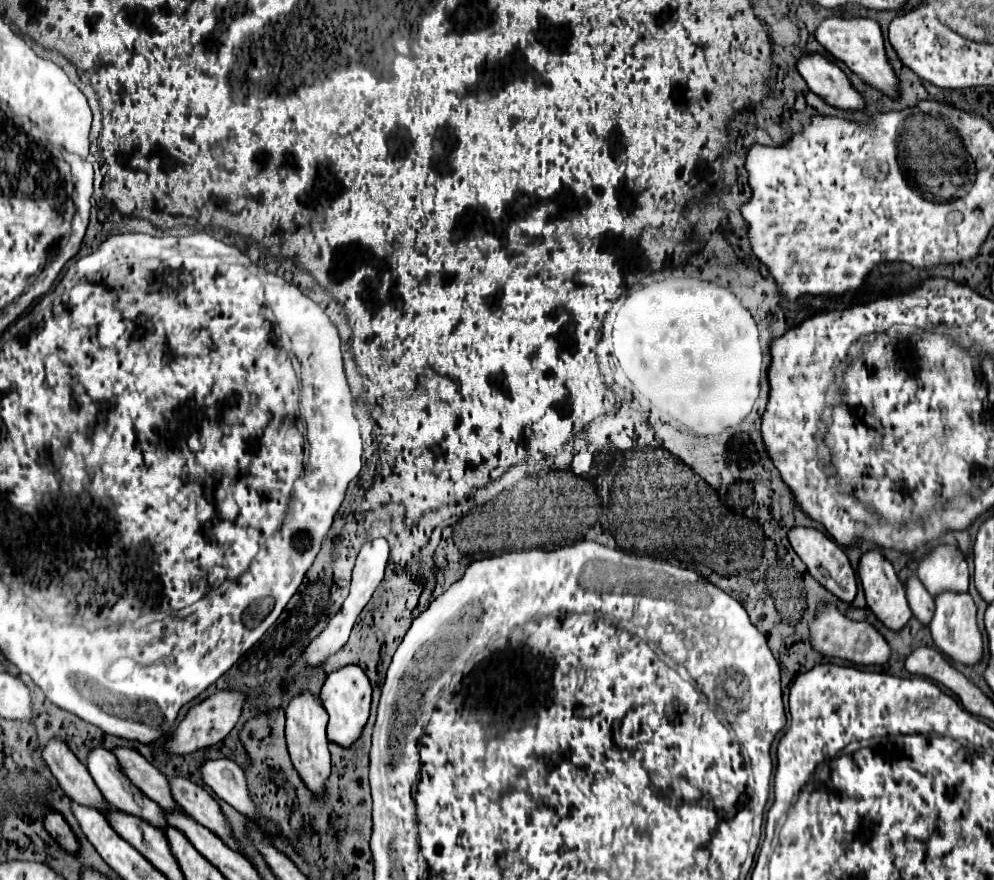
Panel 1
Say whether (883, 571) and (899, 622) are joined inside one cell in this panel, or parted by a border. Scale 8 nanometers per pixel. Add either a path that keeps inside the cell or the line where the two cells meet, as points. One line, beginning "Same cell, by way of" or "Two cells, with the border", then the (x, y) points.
Same cell, by way of (886, 606)

